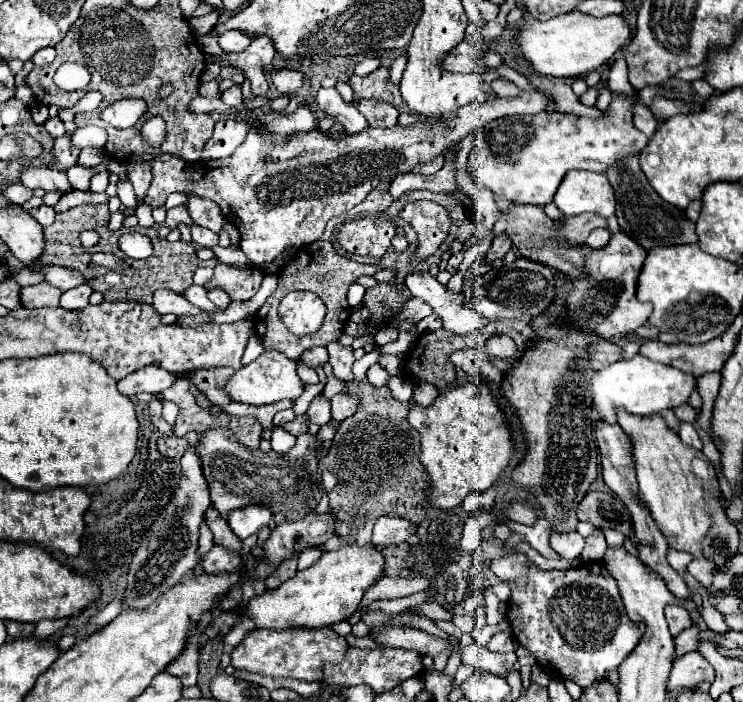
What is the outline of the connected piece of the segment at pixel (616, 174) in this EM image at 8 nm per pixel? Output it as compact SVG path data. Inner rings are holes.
M638 155L626 157L616 161L614 165L608 167L608 179L610 185L614 187L616 193L616 217L618 225L622 231L626 231L638 245L642 245L646 251L652 247L668 247L668 245L682 245L682 243L696 243L698 235L694 231L694 221L690 221L682 209L666 203L648 183L644 177L640 165L638 165ZM648 217L656 221L648 221Z

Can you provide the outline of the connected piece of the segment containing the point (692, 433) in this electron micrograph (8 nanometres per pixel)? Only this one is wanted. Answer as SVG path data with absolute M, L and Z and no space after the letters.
M680 423L680 429L678 429L678 435L684 443L690 443L696 451L702 451L702 441L696 433L696 429L692 427L692 423Z

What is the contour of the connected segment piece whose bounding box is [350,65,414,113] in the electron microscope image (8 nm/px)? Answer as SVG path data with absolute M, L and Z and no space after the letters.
M382 65L380 69L376 69L374 73L366 75L366 77L358 77L352 75L350 77L350 85L354 89L354 97L372 97L372 99L380 99L380 101L388 101L392 103L398 111L408 111L414 113L402 99L398 85L394 85L390 81L390 69L386 65Z

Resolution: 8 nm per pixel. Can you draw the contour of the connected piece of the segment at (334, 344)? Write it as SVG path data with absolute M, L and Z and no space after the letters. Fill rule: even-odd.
M330 341L328 343L328 363L332 365L332 371L338 379L342 381L350 381L352 379L352 363L354 363L354 355L352 355L352 347L344 347L338 341Z

